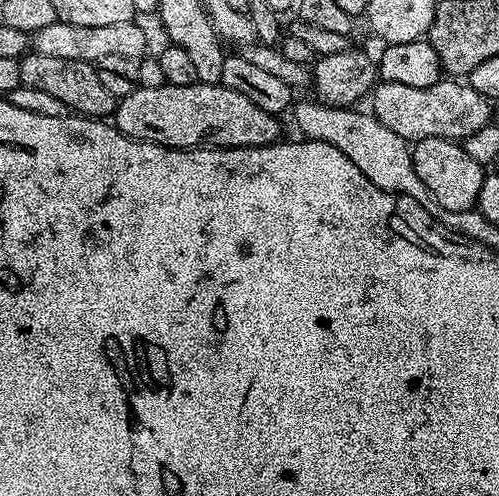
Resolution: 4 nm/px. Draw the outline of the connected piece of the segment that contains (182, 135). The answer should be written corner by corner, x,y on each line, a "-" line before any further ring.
165,83
151,88
137,88
132,94
121,97
112,113
112,123
119,132
131,140
143,140
165,148
255,148
275,143
283,135
279,117
268,110
260,110
256,102
228,90
220,84
193,84
172,86

